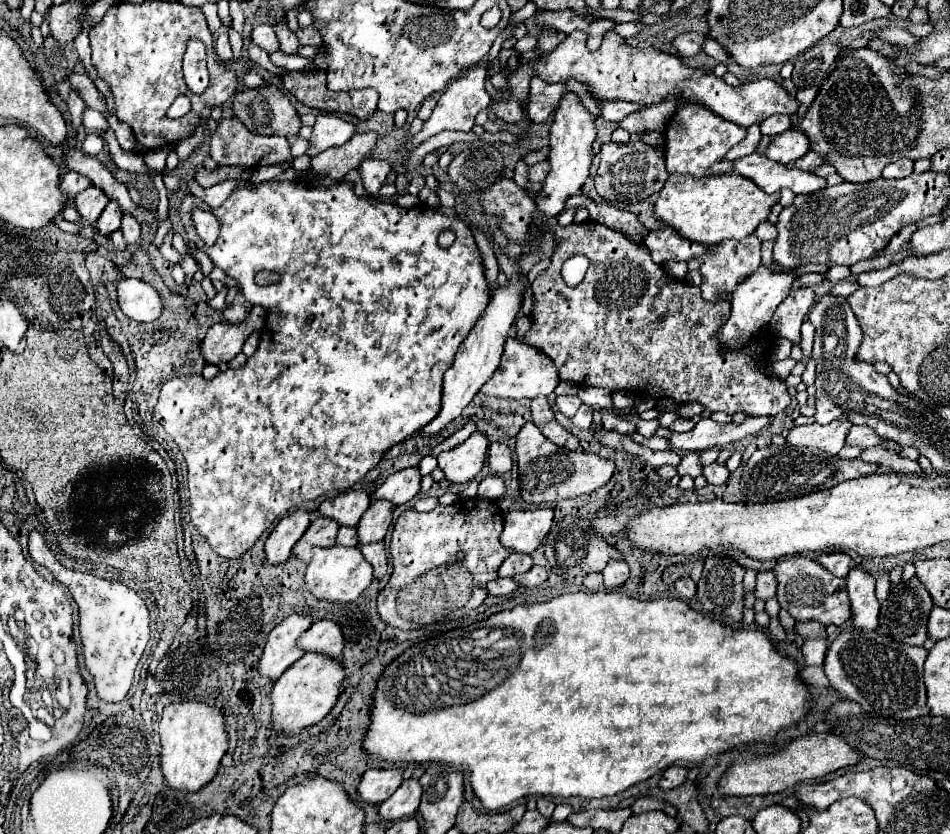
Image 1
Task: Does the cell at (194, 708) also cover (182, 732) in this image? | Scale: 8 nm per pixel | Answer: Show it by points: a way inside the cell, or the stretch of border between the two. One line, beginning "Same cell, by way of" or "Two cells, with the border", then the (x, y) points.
Same cell, by way of (180, 731)

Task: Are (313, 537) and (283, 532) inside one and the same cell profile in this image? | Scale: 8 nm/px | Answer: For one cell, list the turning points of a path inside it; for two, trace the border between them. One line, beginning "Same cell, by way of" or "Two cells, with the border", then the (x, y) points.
Two cells, with the border (292, 555), (294, 545), (296, 545), (296, 543), (302, 538), (302, 535), (304, 535), (306, 529), (308, 529), (308, 527), (310, 526), (313, 517)

